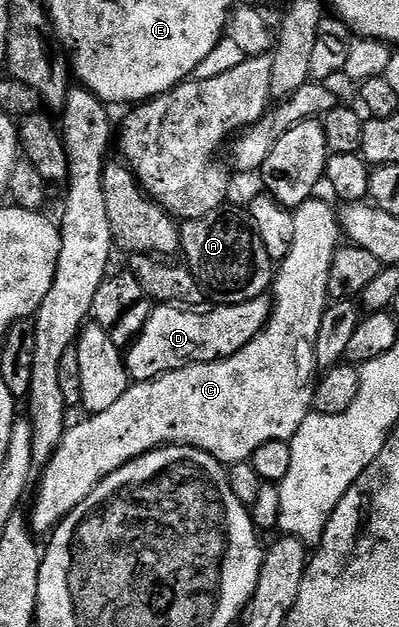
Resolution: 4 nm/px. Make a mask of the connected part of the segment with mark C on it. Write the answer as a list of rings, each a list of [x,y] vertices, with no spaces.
[[[312,197],[306,199],[303,204],[299,207],[294,208],[293,211],[293,245],[289,245],[289,253],[284,257],[283,260],[278,264],[277,270],[273,275],[273,306],[271,308],[271,316],[269,317],[269,321],[265,325],[265,329],[261,332],[257,337],[253,337],[253,341],[249,341],[249,345],[245,345],[245,349],[241,349],[237,352],[233,357],[229,357],[228,359],[219,359],[216,363],[197,363],[192,366],[186,367],[185,369],[181,369],[180,371],[170,371],[169,373],[165,373],[164,375],[158,375],[156,379],[152,379],[150,383],[137,383],[132,382],[130,386],[128,386],[127,392],[121,396],[119,400],[112,405],[110,409],[105,409],[105,413],[97,413],[96,415],[88,414],[87,419],[83,419],[79,424],[68,426],[67,432],[63,434],[63,440],[61,441],[61,445],[58,449],[55,450],[54,457],[49,461],[49,465],[47,467],[42,468],[40,477],[38,476],[37,485],[39,481],[39,492],[35,495],[35,504],[32,505],[31,511],[29,510],[29,522],[31,524],[32,532],[36,536],[42,537],[46,536],[48,533],[55,530],[56,527],[59,526],[60,523],[63,522],[63,518],[68,515],[73,509],[77,509],[77,505],[81,505],[81,501],[85,501],[85,497],[89,497],[89,493],[93,493],[93,489],[103,480],[105,477],[109,477],[109,473],[113,473],[117,469],[121,469],[125,466],[129,461],[133,461],[137,457],[141,457],[145,453],[149,453],[150,451],[156,451],[159,447],[170,447],[172,445],[177,447],[196,447],[197,449],[201,449],[205,453],[209,453],[213,458],[217,460],[218,463],[224,465],[234,465],[237,463],[246,463],[253,457],[253,453],[257,453],[257,449],[261,449],[261,445],[269,445],[269,441],[281,441],[282,443],[288,442],[294,435],[297,433],[297,429],[301,429],[301,421],[305,421],[305,417],[307,415],[312,414],[313,408],[311,405],[311,398],[315,395],[315,388],[313,384],[317,379],[317,368],[315,365],[315,342],[317,341],[317,329],[321,329],[321,317],[325,313],[325,309],[327,308],[329,302],[329,296],[327,290],[329,289],[329,269],[333,265],[333,257],[335,256],[335,251],[341,245],[341,228],[339,226],[339,218],[337,216],[336,208],[333,206],[330,207],[329,204],[326,203],[325,200],[319,199],[320,197]]]

